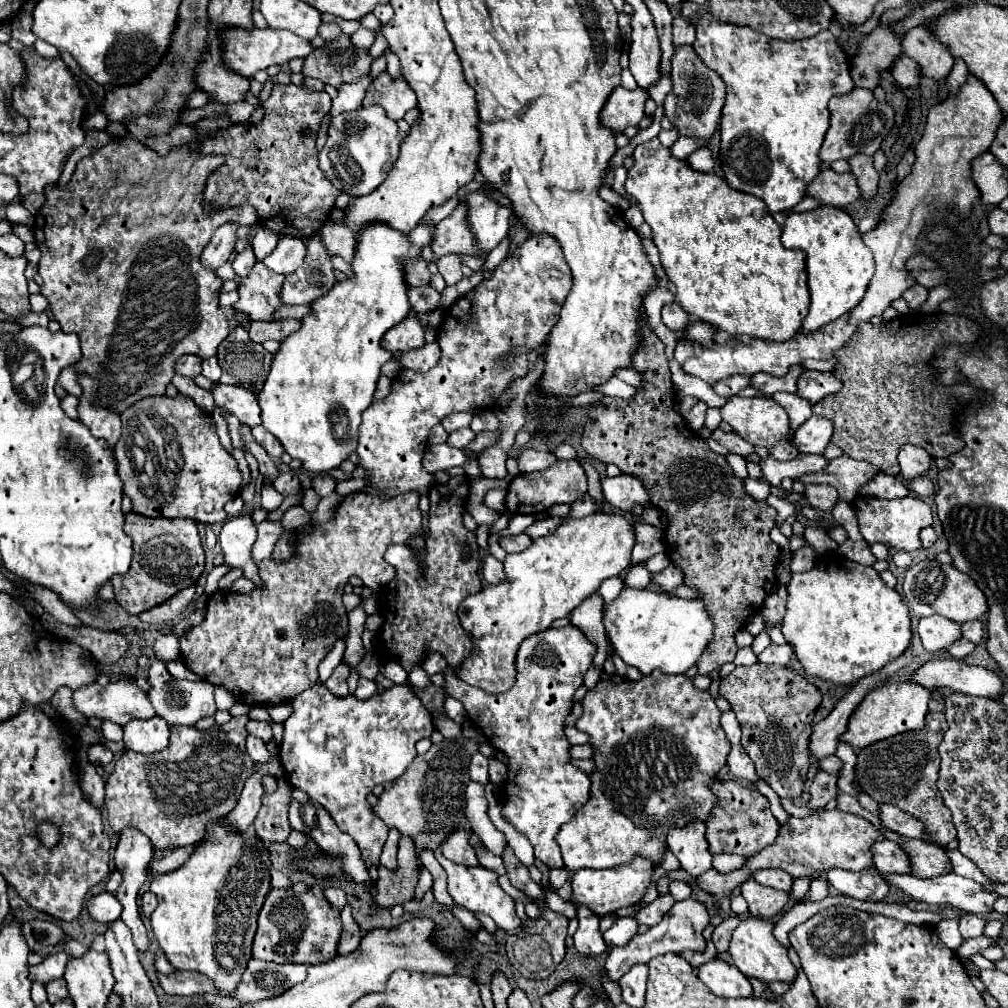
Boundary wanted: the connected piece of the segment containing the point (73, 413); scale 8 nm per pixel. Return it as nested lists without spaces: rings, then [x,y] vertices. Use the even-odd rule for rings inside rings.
[[[65,396],[65,398],[61,400],[61,410],[63,410],[69,418],[75,418],[75,420],[79,420],[79,418],[77,418],[77,406],[79,406],[79,400],[73,398],[73,396]]]

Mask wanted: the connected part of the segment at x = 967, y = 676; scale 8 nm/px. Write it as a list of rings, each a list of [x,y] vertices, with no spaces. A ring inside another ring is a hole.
[[[929,660],[913,676],[911,682],[927,690],[951,688],[955,692],[995,698],[1001,692],[1001,678],[985,668],[967,666],[963,660]]]

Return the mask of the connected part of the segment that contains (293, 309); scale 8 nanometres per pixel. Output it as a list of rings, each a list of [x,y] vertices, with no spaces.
[[[309,304],[283,306],[281,310],[277,310],[277,320],[283,320],[283,318],[297,318],[297,320],[303,320],[307,314],[311,314],[311,306]]]

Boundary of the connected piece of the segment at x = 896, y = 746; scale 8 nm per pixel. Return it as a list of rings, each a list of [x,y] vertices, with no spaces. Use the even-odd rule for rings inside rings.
[[[929,712],[927,722],[921,730],[903,732],[893,738],[875,742],[857,752],[857,780],[861,788],[877,802],[893,802],[901,806],[901,810],[923,818],[929,836],[947,846],[951,840],[957,838],[951,810],[943,804],[943,798],[937,790],[937,772],[939,772],[939,754],[937,746],[947,730],[947,720],[943,712]]]

